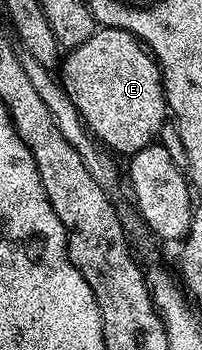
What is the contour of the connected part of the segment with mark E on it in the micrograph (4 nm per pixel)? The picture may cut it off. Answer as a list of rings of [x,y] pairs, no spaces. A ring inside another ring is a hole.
[[[97,29],[90,40],[86,40],[86,44],[67,51],[62,62],[63,70],[64,90],[70,96],[74,108],[78,108],[80,118],[88,127],[88,133],[101,147],[107,148],[116,156],[131,156],[157,141],[159,129],[169,113],[168,102],[164,98],[164,81],[160,78],[160,67],[139,38],[125,30]]]

